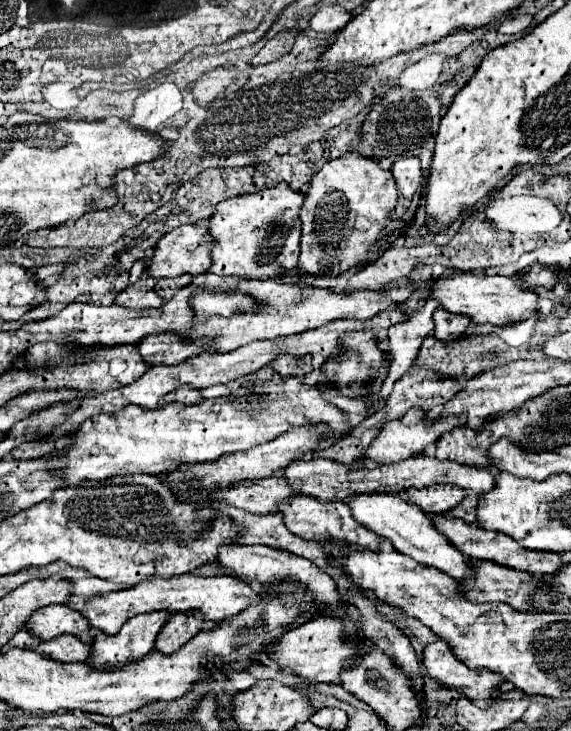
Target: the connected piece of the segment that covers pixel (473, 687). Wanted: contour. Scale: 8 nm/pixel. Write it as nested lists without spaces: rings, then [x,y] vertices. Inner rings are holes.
[[[443,640],[425,646],[423,666],[427,668],[433,680],[437,678],[437,682],[459,690],[483,708],[495,696],[493,692],[497,690],[497,686],[503,682],[503,678],[491,670],[467,668],[459,658],[455,658],[451,648]]]

